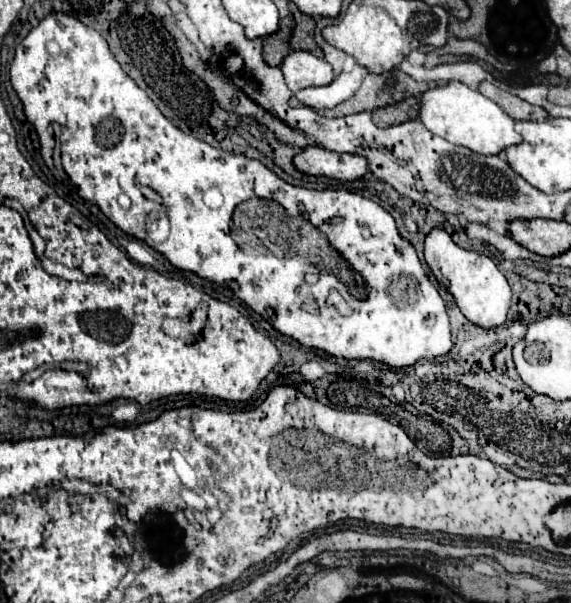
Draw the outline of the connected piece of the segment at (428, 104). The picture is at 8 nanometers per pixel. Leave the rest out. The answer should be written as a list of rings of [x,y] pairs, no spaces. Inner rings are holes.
[[[449,81],[447,85],[425,91],[421,97],[419,119],[431,133],[481,155],[499,155],[505,147],[521,143],[521,135],[513,129],[515,121],[491,99],[459,81]]]

